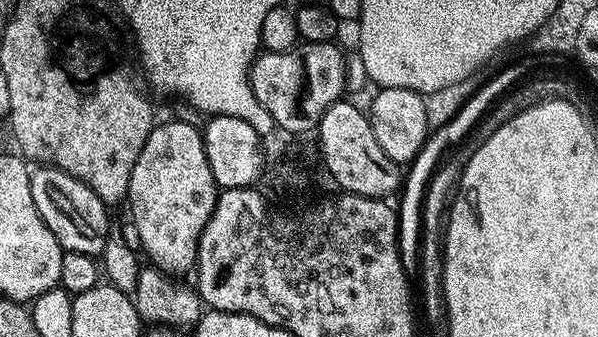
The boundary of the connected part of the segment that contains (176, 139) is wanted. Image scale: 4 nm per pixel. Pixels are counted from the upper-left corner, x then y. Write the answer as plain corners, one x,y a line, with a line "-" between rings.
189,122
154,125
131,172
127,207
133,213
130,215
135,228
139,228
144,257
149,257
161,274
185,274
196,267
197,246
217,207
218,193
202,131

